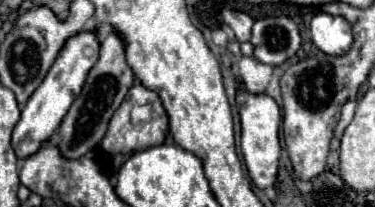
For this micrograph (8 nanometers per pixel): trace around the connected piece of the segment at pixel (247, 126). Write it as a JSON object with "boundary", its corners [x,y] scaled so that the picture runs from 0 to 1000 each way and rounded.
{"boundary":[[[635,444],[629,464],[635,502],[635,551],[640,551],[640,734],[648,783],[656,792],[656,821],[672,860],[672,879],[688,908],[720,908],[736,879],[741,850],[741,773],[747,773],[747,522],[741,502],[709,464],[709,454],[661,454],[661,444]]]}

